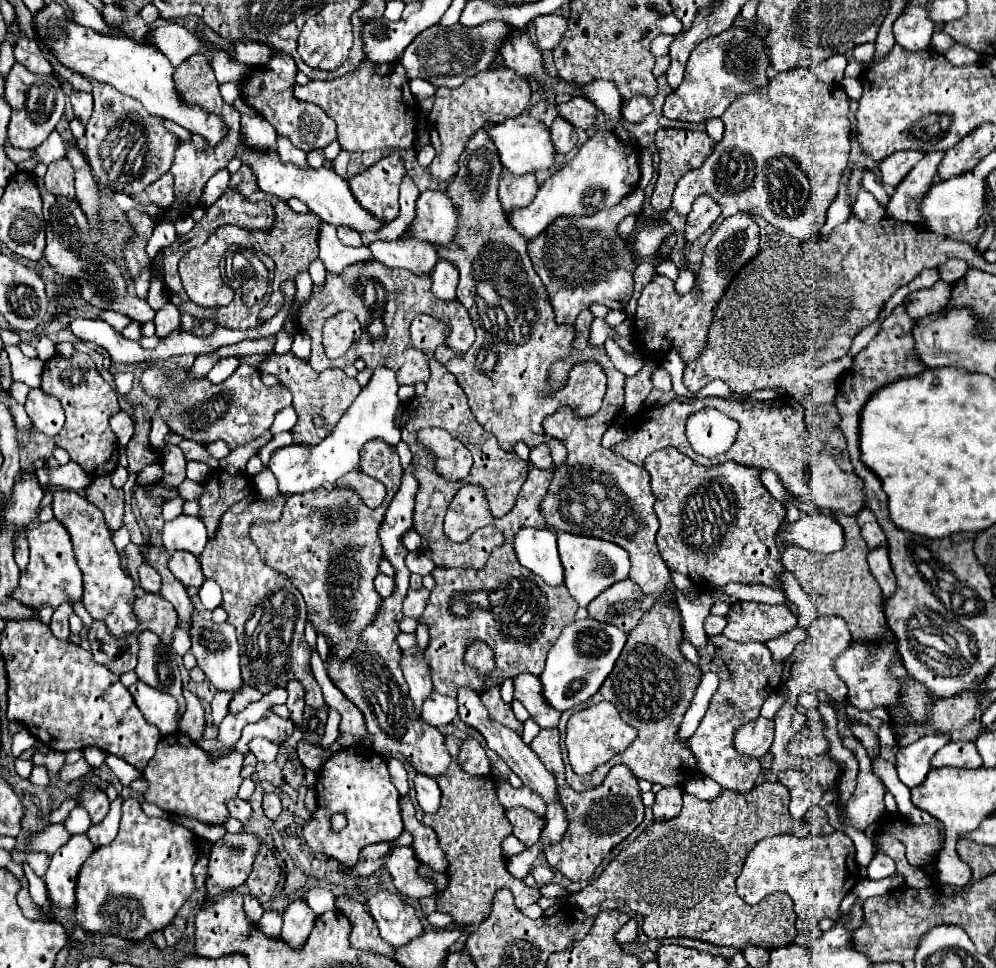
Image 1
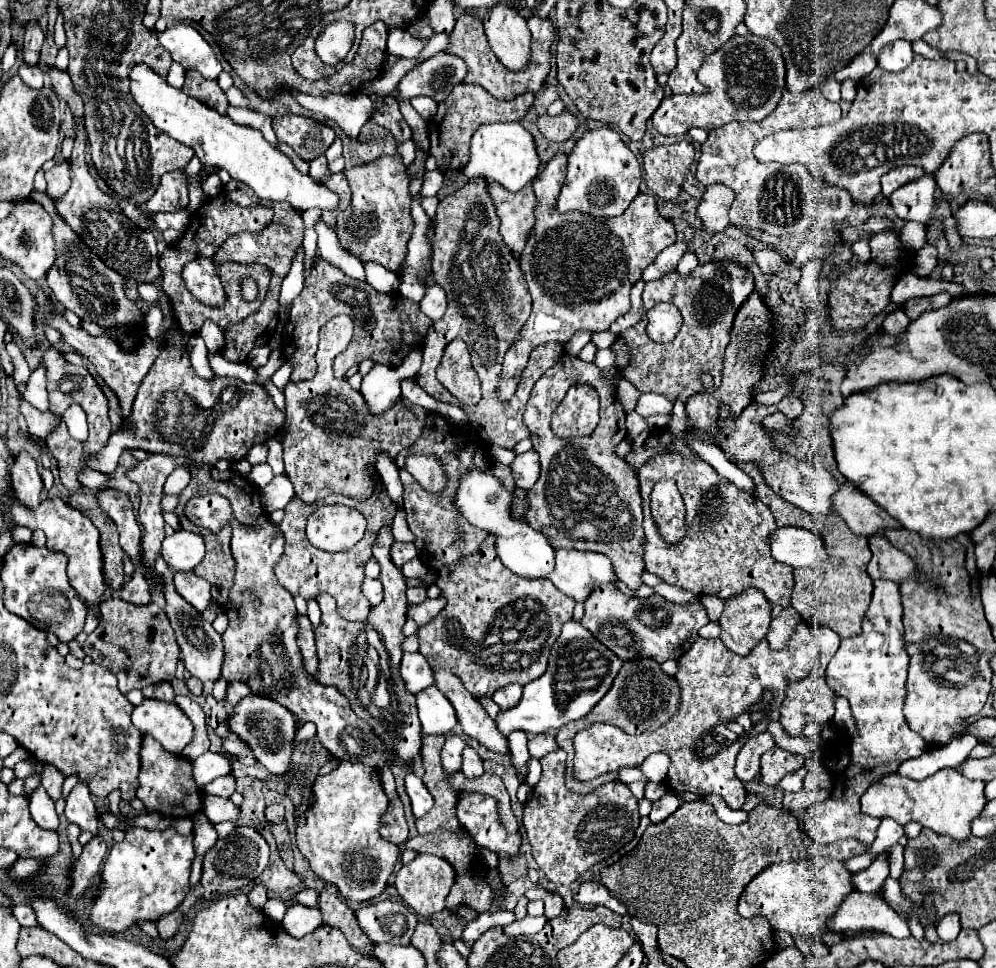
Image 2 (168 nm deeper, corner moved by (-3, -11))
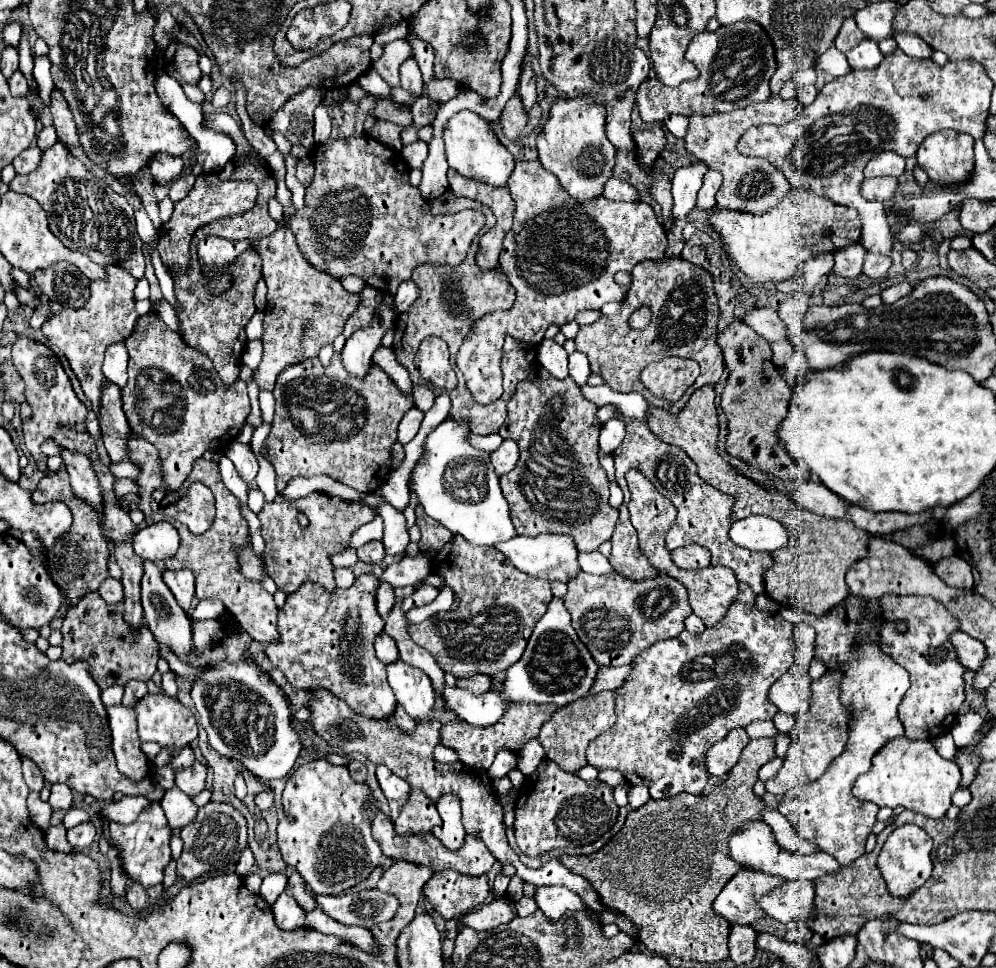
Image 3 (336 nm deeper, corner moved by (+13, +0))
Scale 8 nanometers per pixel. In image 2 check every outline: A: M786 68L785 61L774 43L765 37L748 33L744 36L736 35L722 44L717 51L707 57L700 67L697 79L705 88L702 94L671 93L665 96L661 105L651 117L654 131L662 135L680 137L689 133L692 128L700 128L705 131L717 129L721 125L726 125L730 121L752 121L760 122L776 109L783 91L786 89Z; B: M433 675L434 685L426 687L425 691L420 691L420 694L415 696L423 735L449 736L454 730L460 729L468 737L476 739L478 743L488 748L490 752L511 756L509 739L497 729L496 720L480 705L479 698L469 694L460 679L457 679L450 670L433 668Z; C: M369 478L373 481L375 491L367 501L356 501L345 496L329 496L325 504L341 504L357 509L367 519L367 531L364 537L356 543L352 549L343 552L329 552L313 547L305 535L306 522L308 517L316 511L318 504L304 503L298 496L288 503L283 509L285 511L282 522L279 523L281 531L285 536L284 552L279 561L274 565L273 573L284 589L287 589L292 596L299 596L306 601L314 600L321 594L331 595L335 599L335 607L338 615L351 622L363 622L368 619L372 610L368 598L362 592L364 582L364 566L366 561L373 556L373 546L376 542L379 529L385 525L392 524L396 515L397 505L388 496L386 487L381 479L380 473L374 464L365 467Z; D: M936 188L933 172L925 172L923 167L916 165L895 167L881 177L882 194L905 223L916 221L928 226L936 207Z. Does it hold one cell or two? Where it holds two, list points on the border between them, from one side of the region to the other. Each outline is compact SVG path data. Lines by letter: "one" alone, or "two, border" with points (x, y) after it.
A: one
B: two, border (434, 685), (449, 700), (455, 712), (458, 728)
C: one
D: two, border (925, 173), (899, 186), (887, 198)

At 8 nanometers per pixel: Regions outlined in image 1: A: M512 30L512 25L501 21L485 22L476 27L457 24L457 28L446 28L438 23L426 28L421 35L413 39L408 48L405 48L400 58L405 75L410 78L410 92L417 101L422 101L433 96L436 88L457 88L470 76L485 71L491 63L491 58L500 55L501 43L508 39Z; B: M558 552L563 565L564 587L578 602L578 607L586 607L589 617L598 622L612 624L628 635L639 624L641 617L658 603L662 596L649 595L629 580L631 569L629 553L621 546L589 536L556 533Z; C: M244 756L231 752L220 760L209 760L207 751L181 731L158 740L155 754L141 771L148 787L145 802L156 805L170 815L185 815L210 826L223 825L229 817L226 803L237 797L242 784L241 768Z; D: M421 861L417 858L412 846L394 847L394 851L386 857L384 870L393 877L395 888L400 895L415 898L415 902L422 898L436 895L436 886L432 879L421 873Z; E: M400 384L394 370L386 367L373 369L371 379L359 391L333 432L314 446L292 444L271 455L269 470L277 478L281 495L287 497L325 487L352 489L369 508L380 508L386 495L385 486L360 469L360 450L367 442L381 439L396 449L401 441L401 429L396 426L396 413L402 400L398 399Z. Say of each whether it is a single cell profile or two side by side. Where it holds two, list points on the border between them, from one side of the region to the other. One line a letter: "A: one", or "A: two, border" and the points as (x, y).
A: two, border (410, 80), (422, 78), (436, 87)
B: two, border (627, 577), (611, 583), (585, 606)
C: one
D: one
E: two, border (359, 469), (355, 468), (345, 473), (333, 484), (334, 486)

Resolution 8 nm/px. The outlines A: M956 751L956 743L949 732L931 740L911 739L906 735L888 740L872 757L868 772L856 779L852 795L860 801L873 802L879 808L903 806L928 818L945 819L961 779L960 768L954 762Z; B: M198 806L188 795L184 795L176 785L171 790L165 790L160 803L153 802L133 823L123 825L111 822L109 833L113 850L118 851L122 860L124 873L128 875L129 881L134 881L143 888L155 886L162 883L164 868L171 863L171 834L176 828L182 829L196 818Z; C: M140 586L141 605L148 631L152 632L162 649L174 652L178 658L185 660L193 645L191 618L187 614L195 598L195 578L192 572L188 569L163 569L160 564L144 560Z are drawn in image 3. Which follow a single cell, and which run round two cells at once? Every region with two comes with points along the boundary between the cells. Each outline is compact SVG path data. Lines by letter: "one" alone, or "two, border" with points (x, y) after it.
A: two, border (931, 740), (932, 745), (943, 757), (953, 760)
B: two, border (159, 803), (165, 817), (172, 831)
C: two, border (163, 569), (162, 579), (165, 585), (175, 602), (186, 613)

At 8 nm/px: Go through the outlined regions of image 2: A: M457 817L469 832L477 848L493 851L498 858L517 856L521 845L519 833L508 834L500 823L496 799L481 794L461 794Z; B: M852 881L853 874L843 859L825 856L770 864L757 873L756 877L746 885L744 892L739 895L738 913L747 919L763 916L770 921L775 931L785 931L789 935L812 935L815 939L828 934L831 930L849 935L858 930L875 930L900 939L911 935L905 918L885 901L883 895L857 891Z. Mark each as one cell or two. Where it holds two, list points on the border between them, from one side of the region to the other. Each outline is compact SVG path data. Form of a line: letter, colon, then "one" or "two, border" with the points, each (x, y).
A: one
B: two, border (855, 890), (842, 902), (839, 909), (830, 919), (829, 927), (831, 929)

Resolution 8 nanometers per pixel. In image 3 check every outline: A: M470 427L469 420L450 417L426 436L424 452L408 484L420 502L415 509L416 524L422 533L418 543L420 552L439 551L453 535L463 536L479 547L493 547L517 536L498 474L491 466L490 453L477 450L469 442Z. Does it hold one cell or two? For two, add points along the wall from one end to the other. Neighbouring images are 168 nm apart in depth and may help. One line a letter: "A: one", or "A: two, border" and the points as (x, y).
A: two, border (419, 504), (429, 517), (441, 523), (453, 534)

